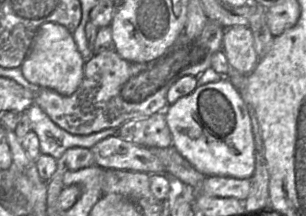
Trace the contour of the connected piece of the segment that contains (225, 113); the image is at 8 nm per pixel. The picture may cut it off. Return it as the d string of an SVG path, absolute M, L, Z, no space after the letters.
M227 78L197 86L190 94L179 98L175 103L168 105L165 109L166 122L172 135L172 146L185 158L191 165L205 176L227 176L234 178L251 178L255 170L254 137L250 118L249 107L242 99L240 92Z

